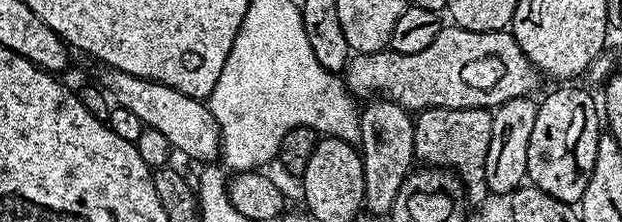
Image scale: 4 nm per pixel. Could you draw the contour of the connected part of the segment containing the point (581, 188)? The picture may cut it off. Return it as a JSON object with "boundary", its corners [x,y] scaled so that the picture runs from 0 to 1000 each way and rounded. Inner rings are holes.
{"boundary":[[[899,387],[894,414],[865,455],[857,604],[850,604],[847,811],[876,874],[924,928],[936,905],[953,784],[953,730],[960,730],[966,505],[957,491],[957,450],[941,401],[918,392],[924,387]]]}

